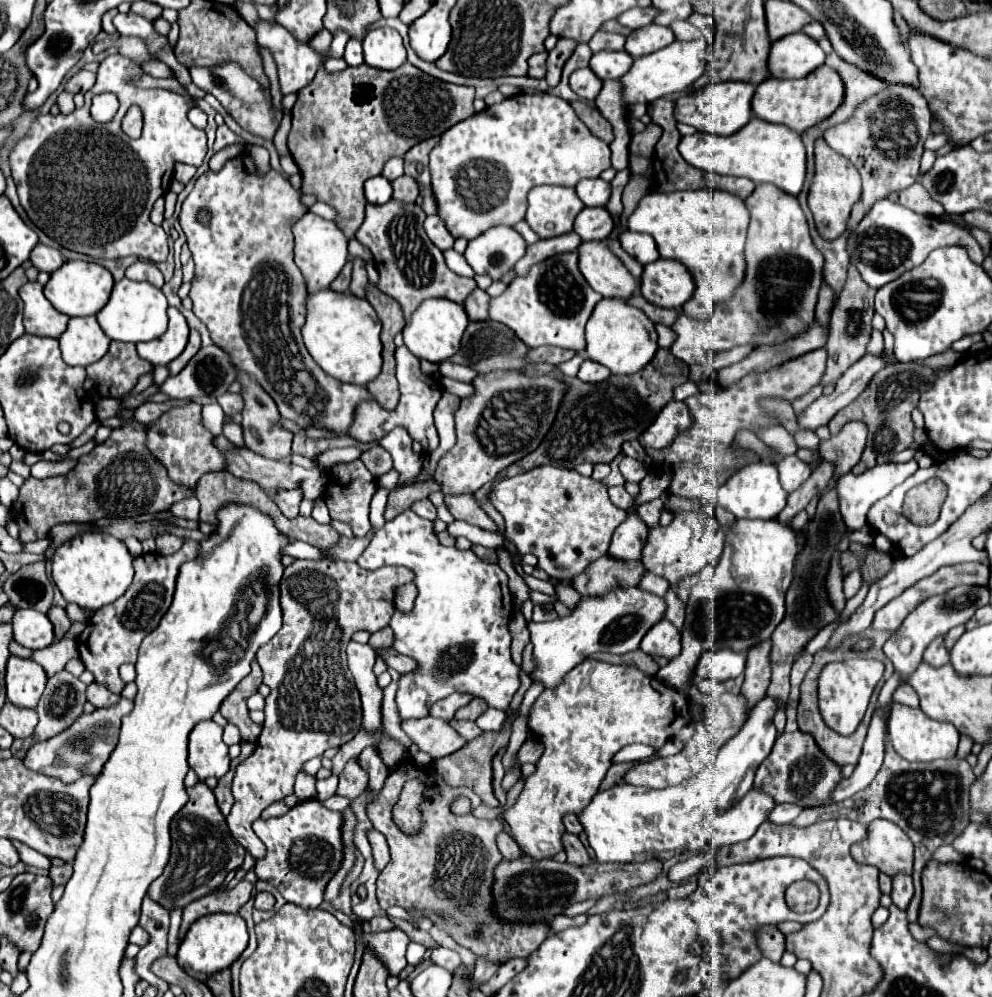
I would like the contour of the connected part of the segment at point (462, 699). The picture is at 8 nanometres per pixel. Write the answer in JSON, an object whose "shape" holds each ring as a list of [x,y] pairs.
{"shape":[[[453,693],[453,695],[437,701],[437,703],[433,705],[433,713],[435,713],[437,717],[445,719],[445,721],[451,721],[453,715],[455,715],[455,711],[457,711],[459,707],[467,705],[471,699],[473,699],[473,697],[467,695],[467,693]]]}

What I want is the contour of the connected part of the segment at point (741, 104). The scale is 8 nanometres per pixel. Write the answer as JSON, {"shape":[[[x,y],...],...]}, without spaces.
{"shape":[[[751,83],[707,85],[703,89],[699,89],[697,93],[683,95],[675,103],[675,119],[681,123],[687,123],[687,125],[693,125],[705,133],[733,135],[735,131],[745,127],[745,123],[751,119],[751,97],[753,97],[753,93],[755,93],[755,87]]]}

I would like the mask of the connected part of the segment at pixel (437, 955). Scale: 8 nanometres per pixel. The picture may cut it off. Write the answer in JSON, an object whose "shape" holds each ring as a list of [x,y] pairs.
{"shape":[[[437,947],[437,949],[433,949],[431,951],[431,959],[433,959],[433,963],[435,965],[441,965],[443,969],[447,969],[447,971],[457,971],[459,967],[461,967],[461,957],[459,957],[459,953],[457,951],[453,951],[453,949],[445,949],[445,947]]]}

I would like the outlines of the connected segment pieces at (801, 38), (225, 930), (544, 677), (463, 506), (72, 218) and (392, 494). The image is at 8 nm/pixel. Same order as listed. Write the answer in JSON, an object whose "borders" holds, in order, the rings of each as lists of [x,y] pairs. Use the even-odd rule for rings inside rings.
{"borders":[[[[803,31],[773,41],[769,53],[771,77],[781,77],[781,79],[785,77],[799,79],[803,75],[809,75],[823,61],[825,61],[825,51],[813,37],[809,37]]],[[[215,913],[215,915],[199,917],[189,927],[189,931],[187,931],[187,935],[185,935],[185,939],[177,951],[177,963],[193,979],[205,981],[207,977],[231,967],[231,963],[237,961],[237,957],[245,951],[245,947],[247,947],[247,925],[245,925],[245,921],[239,915]]],[[[639,587],[613,589],[603,597],[583,599],[569,617],[557,617],[555,621],[535,623],[532,621],[533,603],[527,600],[521,607],[533,643],[533,661],[535,669],[529,673],[531,681],[539,681],[545,689],[555,689],[563,683],[565,675],[583,663],[593,653],[605,651],[615,655],[625,655],[639,649],[643,635],[663,617],[665,601],[663,597],[641,591]]],[[[445,493],[445,505],[449,509],[449,513],[459,519],[459,521],[465,521],[469,525],[475,525],[475,527],[481,527],[481,529],[487,529],[487,531],[495,531],[495,523],[485,515],[485,511],[475,503],[473,495],[449,495]]],[[[117,53],[105,57],[97,69],[95,87],[85,93],[85,105],[69,115],[39,115],[31,125],[27,137],[21,139],[9,155],[11,173],[17,185],[21,207],[47,237],[51,237],[65,249],[85,253],[95,259],[119,259],[135,255],[153,263],[165,261],[169,255],[167,233],[163,231],[163,227],[157,227],[149,221],[149,213],[153,203],[169,191],[175,163],[181,161],[193,167],[199,167],[203,163],[207,153],[207,135],[203,129],[197,129],[187,119],[191,103],[185,97],[165,89],[137,87],[135,79],[139,79],[141,75],[143,69],[131,63],[127,57],[121,57]],[[105,91],[115,93],[119,97],[121,107],[109,123],[95,123],[89,115],[91,97]],[[131,105],[139,105],[145,117],[143,135],[139,139],[131,139],[121,131],[121,119]]],[[[433,479],[431,481],[425,481],[425,483],[415,483],[413,487],[403,487],[403,489],[391,489],[389,491],[389,499],[387,499],[387,507],[385,507],[385,519],[393,519],[395,515],[399,515],[401,511],[409,509],[415,501],[421,501],[421,499],[429,499],[431,493],[435,491],[441,491],[441,485],[435,483]]]]}

